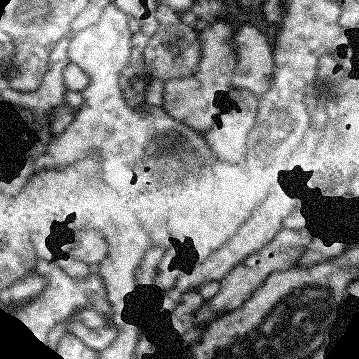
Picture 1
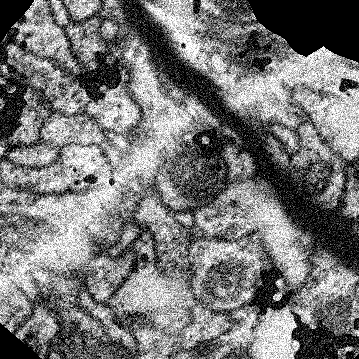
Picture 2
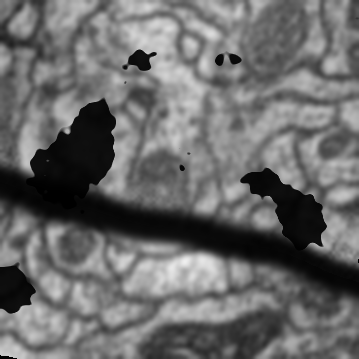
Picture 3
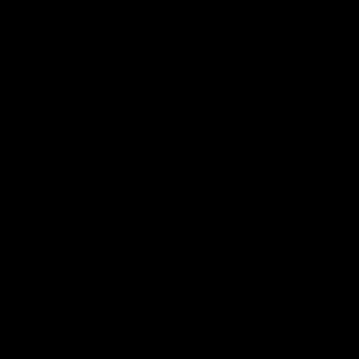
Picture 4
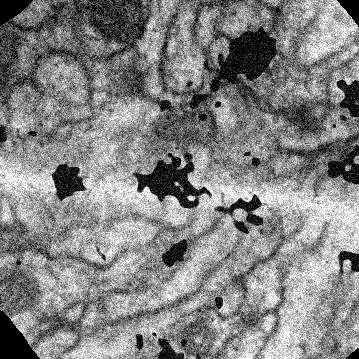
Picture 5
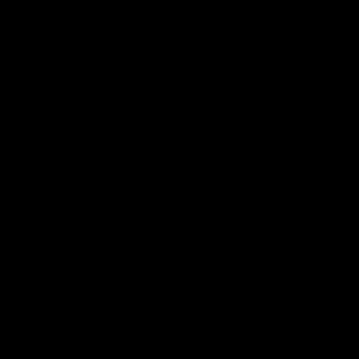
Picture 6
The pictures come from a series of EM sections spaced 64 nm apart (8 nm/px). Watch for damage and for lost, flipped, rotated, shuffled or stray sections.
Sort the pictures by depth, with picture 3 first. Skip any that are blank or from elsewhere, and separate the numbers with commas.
3, 1, 2, 5

